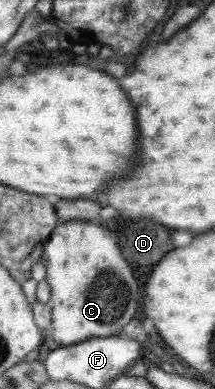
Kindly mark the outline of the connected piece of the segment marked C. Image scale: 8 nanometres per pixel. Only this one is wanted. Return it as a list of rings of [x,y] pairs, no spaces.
[[[85,219],[68,220],[56,226],[46,245],[43,265],[52,290],[51,334],[59,347],[90,337],[122,334],[128,320],[135,317],[140,305],[140,285],[124,261],[110,227]]]

